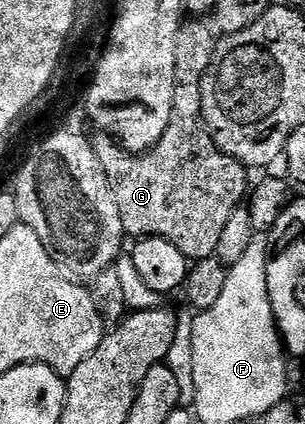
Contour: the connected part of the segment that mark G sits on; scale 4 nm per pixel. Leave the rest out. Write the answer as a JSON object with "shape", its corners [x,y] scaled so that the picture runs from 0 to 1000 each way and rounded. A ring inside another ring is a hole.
{"shape":[[[607,50],[584,75],[564,281],[511,347],[475,363],[433,363],[348,314],[318,314],[318,325],[298,328],[315,373],[334,387],[348,425],[374,453],[410,554],[433,559],[436,552],[446,566],[541,561],[623,613],[705,601],[741,519],[790,493],[820,448],[816,432],[797,429],[803,403],[761,377],[738,380],[734,392],[734,420],[748,429],[603,429],[603,401],[662,399],[669,382],[656,373],[702,363],[695,325],[656,274],[656,200],[689,142],[702,142],[715,90],[698,64],[669,52],[679,50]]]}

